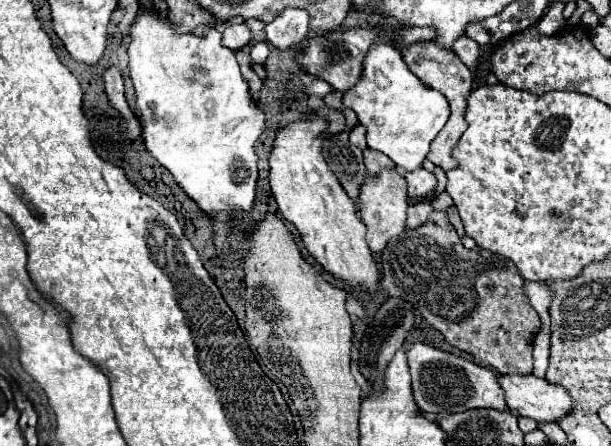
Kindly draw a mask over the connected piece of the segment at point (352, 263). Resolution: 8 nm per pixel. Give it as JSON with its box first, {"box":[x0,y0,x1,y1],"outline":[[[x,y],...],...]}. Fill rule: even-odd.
{"box":[269,113,379,291],"outline":[[[311,113],[289,123],[279,131],[269,155],[269,185],[279,211],[291,221],[303,237],[309,253],[323,265],[325,271],[345,279],[351,287],[363,285],[375,291],[379,271],[371,249],[365,243],[365,223],[357,215],[357,205],[351,201],[323,159],[323,139],[327,139],[329,121]]]}

